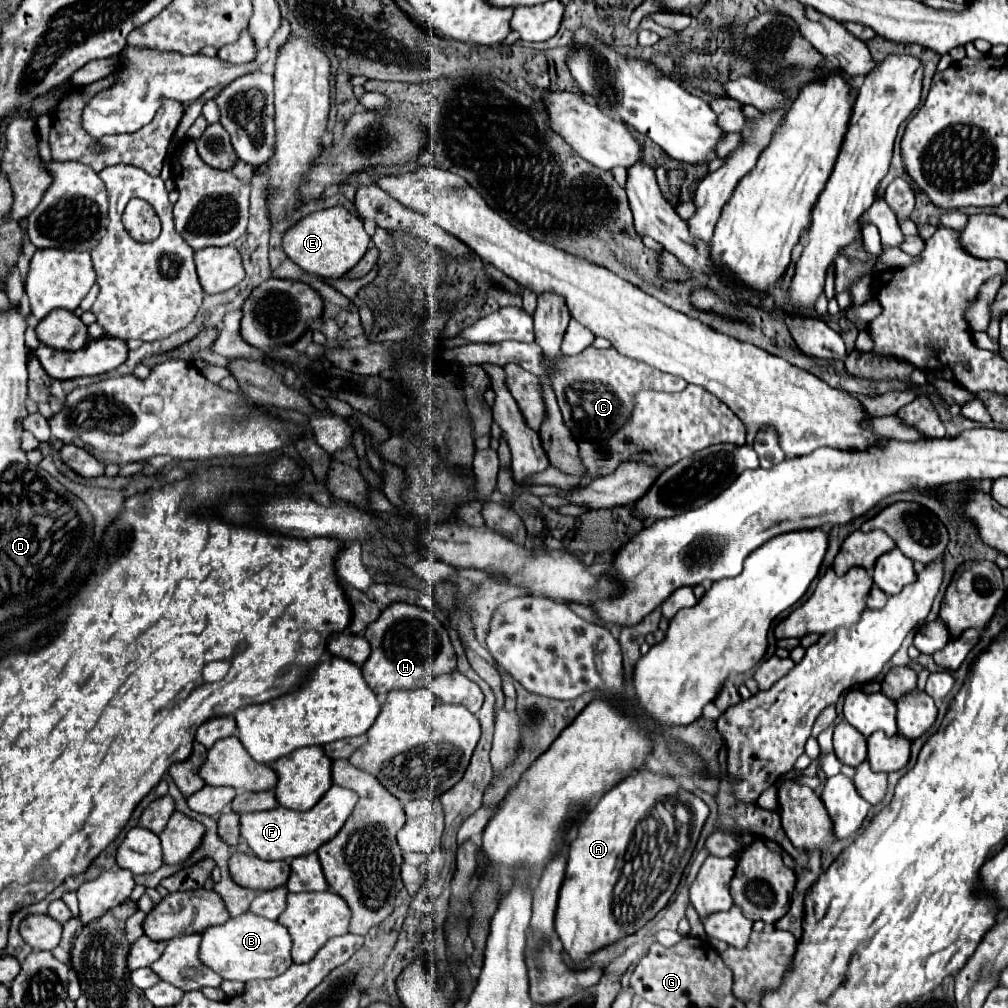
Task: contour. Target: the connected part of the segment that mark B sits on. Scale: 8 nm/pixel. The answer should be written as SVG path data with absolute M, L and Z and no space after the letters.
M243 912L229 918L225 924L211 926L203 932L199 958L225 980L249 982L253 978L275 978L293 964L291 936L277 920L263 920L263 916Z

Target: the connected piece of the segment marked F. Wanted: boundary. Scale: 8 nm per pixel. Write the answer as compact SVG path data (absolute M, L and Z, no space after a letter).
M333 784L327 794L307 812L297 812L279 806L273 810L241 814L241 836L261 860L293 860L297 856L311 854L325 842L329 842L341 830L341 826L353 812L357 800L359 796L353 790Z

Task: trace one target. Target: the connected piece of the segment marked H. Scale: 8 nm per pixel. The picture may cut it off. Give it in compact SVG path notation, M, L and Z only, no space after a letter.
M407 602L389 604L381 616L367 626L363 636L371 644L371 656L361 670L375 694L423 688L431 676L455 670L457 658L445 626L421 606Z

